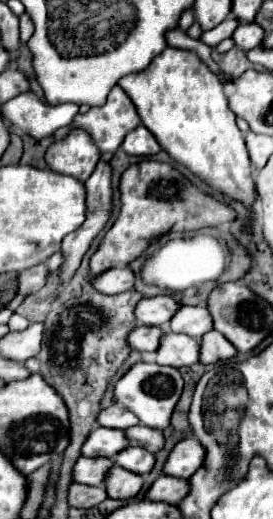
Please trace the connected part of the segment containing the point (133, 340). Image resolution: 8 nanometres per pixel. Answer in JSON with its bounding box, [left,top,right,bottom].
[129,327,163,351]

